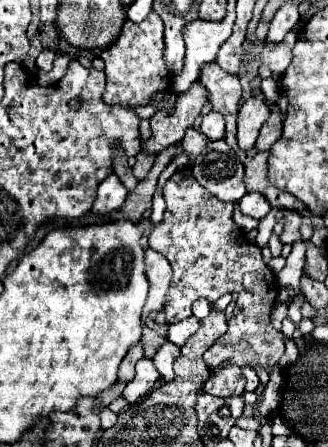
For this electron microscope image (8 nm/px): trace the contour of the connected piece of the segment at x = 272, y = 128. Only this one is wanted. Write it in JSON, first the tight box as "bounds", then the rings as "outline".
{"bounds":[256,103,282,149],"outline":[[[272,103],[270,119],[260,129],[260,137],[256,141],[256,147],[258,149],[268,149],[268,147],[272,147],[280,139],[280,135],[282,135],[282,113],[280,113],[278,105]]]}

